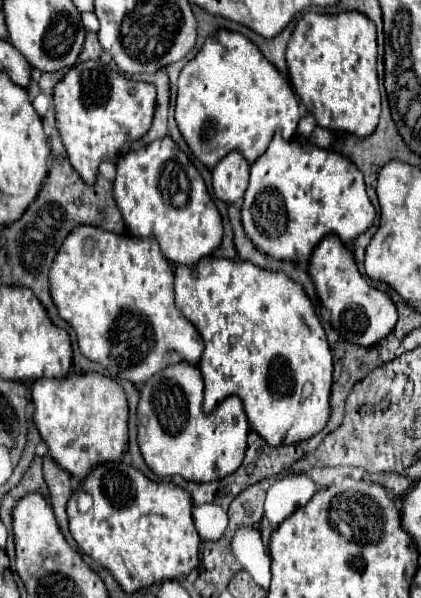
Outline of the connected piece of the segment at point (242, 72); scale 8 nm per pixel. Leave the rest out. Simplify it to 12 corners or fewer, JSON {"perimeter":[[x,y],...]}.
{"perimeter":[[220,29],[180,71],[174,115],[212,169],[254,163],[300,109],[242,33]]}

